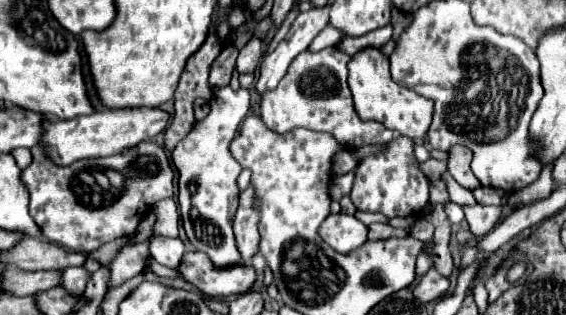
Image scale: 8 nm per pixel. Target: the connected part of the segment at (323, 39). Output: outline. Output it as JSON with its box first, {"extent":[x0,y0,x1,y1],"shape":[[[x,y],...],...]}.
{"extent":[309,26,343,52],"shape":[[[327,26],[325,30],[321,30],[315,40],[309,44],[309,52],[319,52],[323,48],[329,48],[329,46],[337,46],[339,40],[343,38],[343,34],[339,30],[335,30],[333,26]]]}

